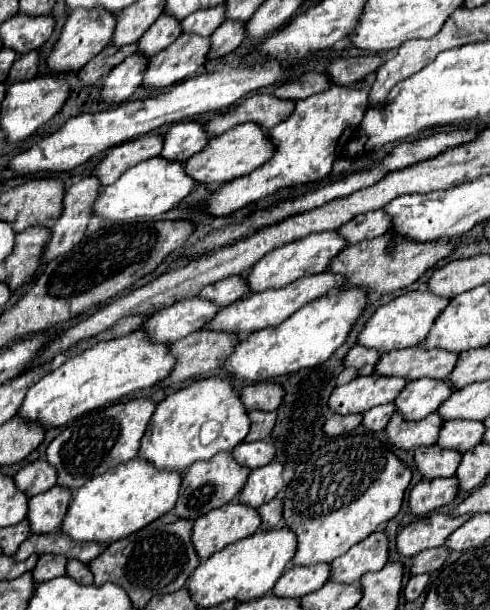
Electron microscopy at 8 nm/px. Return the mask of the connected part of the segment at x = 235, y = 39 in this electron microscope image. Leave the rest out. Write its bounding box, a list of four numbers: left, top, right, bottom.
[206,21,244,59]

